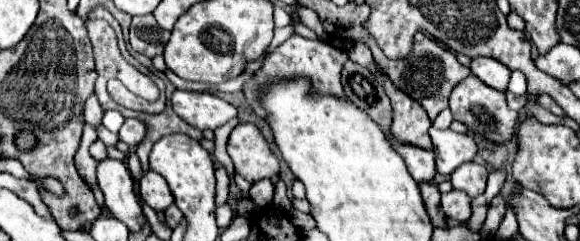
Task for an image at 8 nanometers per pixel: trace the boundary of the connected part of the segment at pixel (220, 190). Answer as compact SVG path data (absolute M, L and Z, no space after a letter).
M218 166L216 168L216 204L224 204L228 202L228 190L230 190L230 176L226 172L226 168Z

